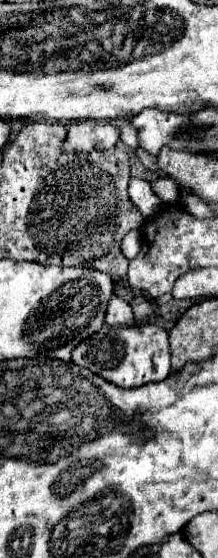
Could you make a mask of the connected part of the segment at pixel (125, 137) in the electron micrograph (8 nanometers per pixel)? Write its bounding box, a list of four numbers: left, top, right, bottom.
[111,119,141,149]

